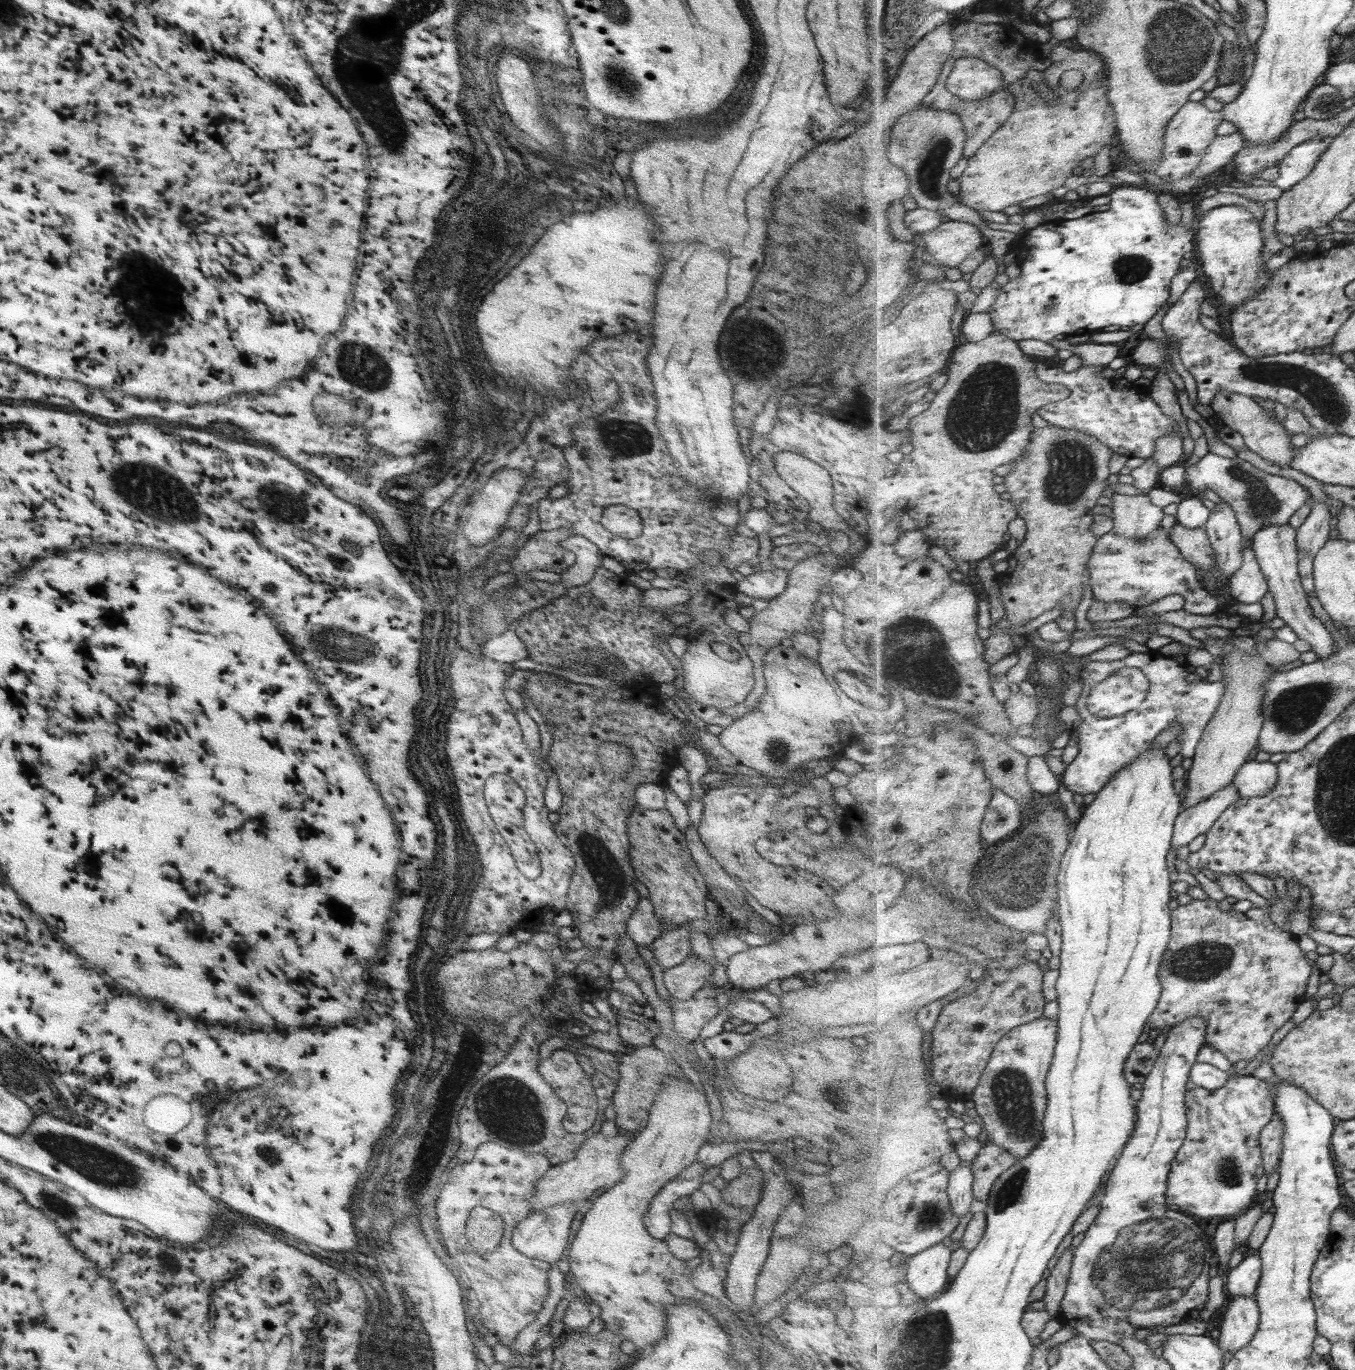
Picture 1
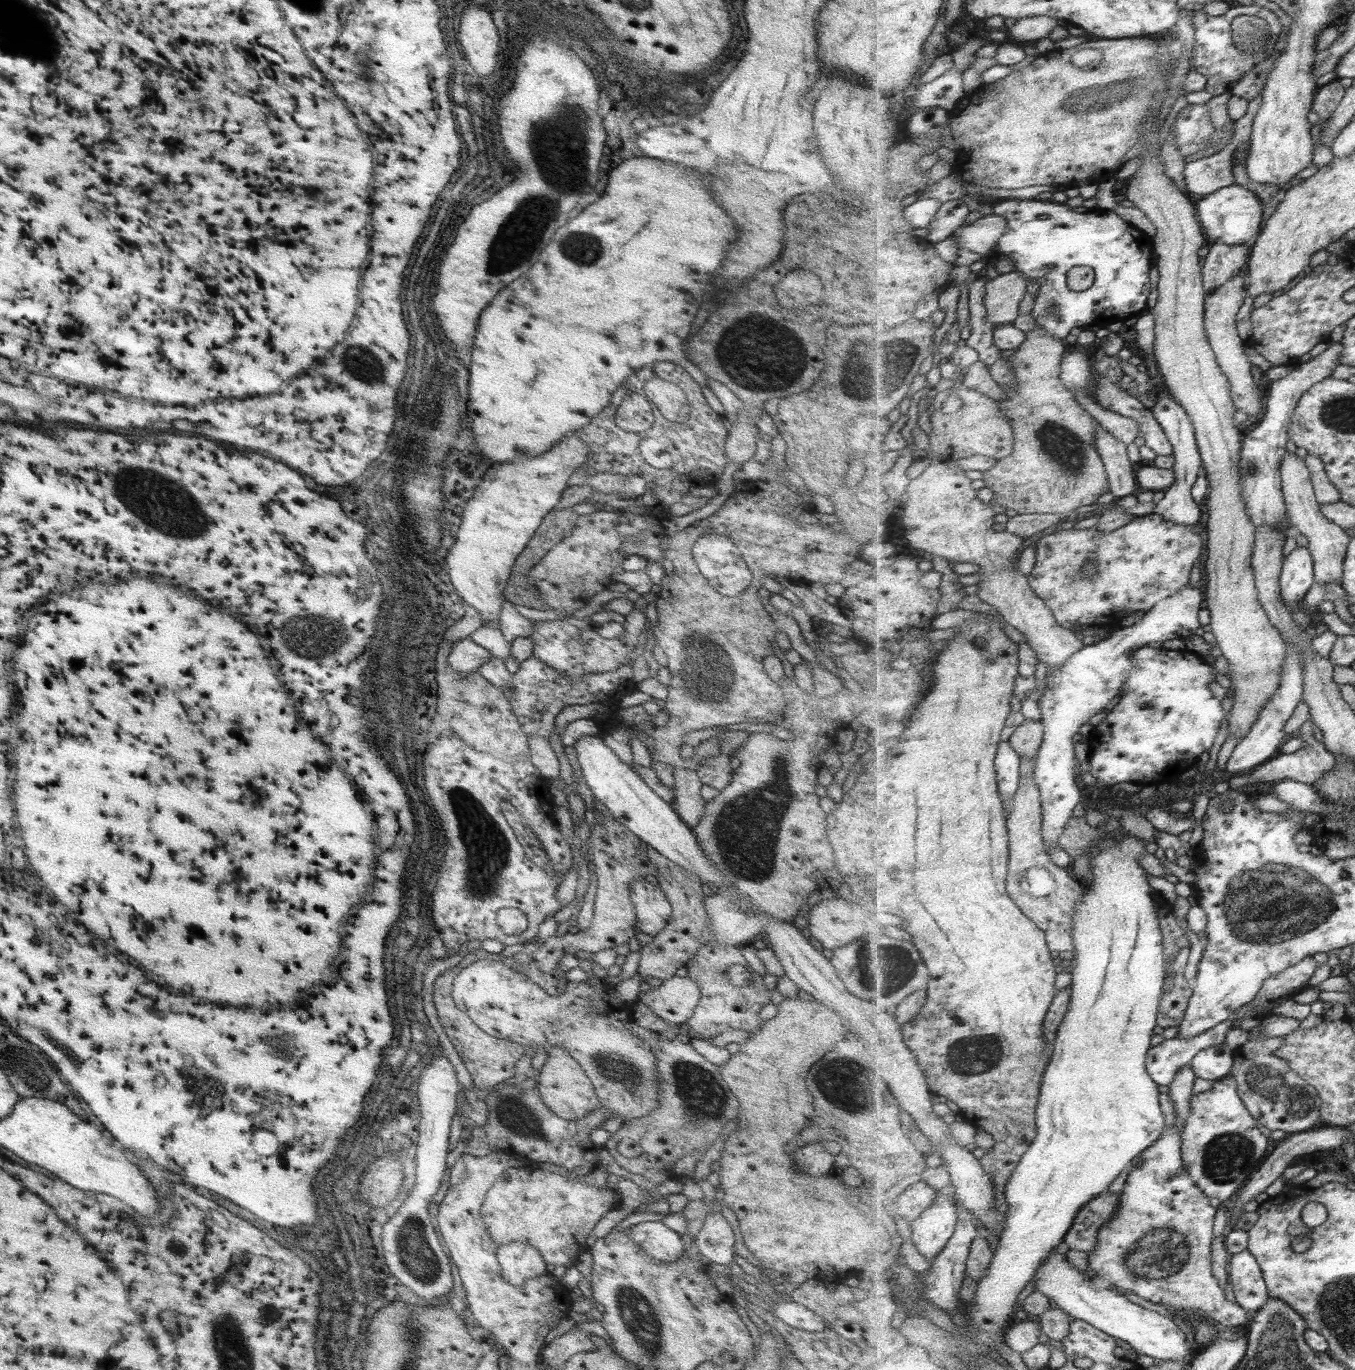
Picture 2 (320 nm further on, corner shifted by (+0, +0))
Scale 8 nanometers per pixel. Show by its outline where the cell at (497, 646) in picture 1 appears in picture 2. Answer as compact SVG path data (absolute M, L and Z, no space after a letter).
M468 636L453 642L450 646L446 661L459 674L475 671L491 657L484 648L475 644Z

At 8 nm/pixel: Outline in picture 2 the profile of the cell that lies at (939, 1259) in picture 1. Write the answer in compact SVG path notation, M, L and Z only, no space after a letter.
M938 1192L931 1208L908 1227L913 1244L927 1260L933 1260L956 1231L959 1220L956 1201L945 1192Z

